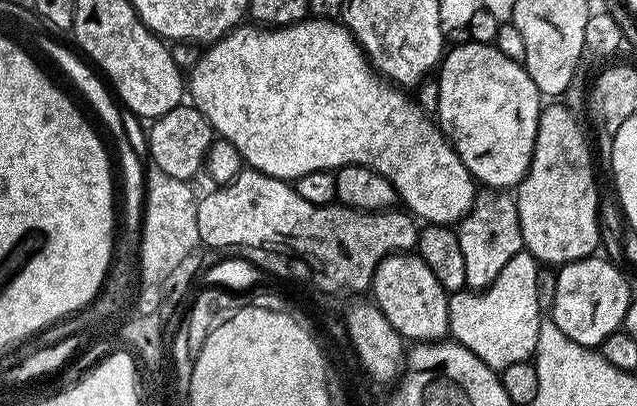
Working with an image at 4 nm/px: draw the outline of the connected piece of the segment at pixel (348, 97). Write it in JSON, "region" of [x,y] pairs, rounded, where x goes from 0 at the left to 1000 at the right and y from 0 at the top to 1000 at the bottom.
{"region":[[[488,39],[474,54],[463,54],[458,64],[441,64],[438,69],[403,71],[396,59],[378,59],[367,74],[358,76],[352,91],[325,116],[322,133],[316,131],[308,145],[308,160],[298,172],[298,241],[309,271],[316,271],[323,296],[331,305],[334,323],[347,342],[361,347],[377,374],[381,397],[394,416],[408,419],[422,429],[425,438],[443,438],[462,443],[480,424],[493,419],[526,421],[535,409],[581,409],[593,421],[600,436],[622,466],[626,495],[655,539],[667,537],[664,544],[672,552],[716,552],[741,515],[749,485],[749,451],[741,429],[725,404],[722,382],[710,365],[710,352],[694,328],[692,313],[683,298],[666,291],[666,281],[641,241],[626,232],[626,219],[609,224],[597,214],[598,195],[581,170],[573,135],[568,131],[564,103],[554,94],[546,67],[532,52],[518,47],[499,47]]]}

